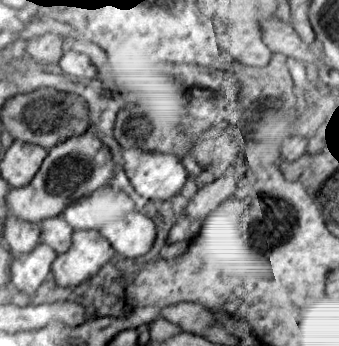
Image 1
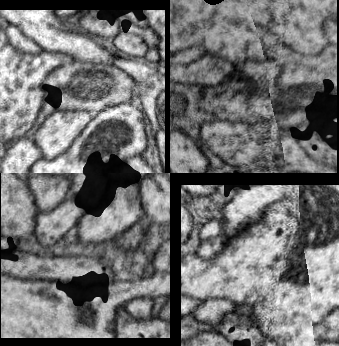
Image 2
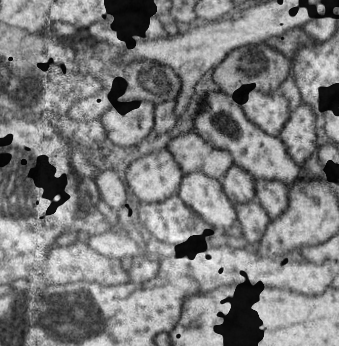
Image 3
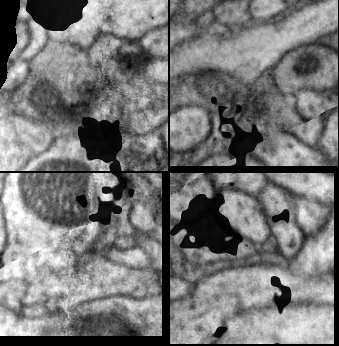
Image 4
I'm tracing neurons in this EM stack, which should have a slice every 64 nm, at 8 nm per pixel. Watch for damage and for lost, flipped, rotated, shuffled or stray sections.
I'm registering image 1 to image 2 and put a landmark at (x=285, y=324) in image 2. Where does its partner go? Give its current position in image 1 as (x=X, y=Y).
(x=262, y=318)

